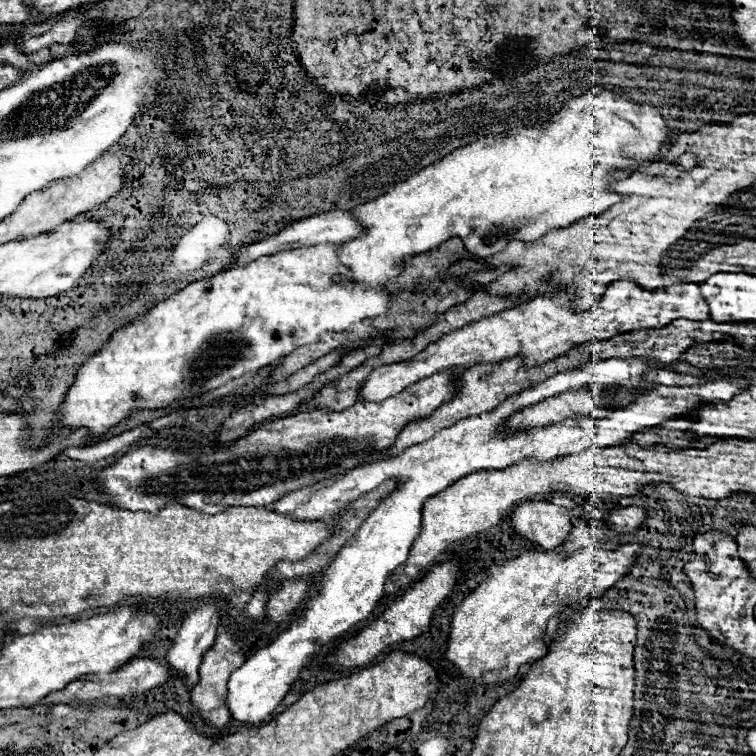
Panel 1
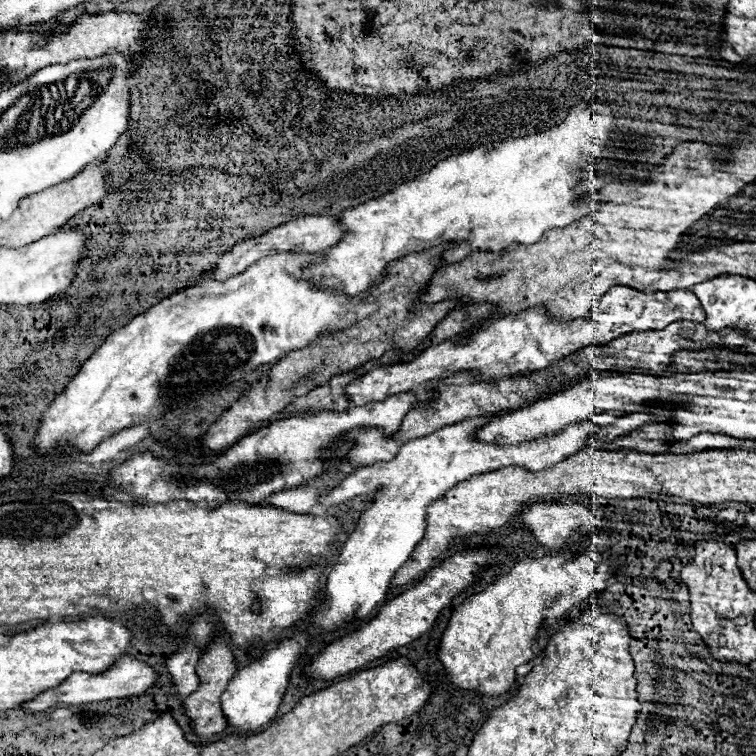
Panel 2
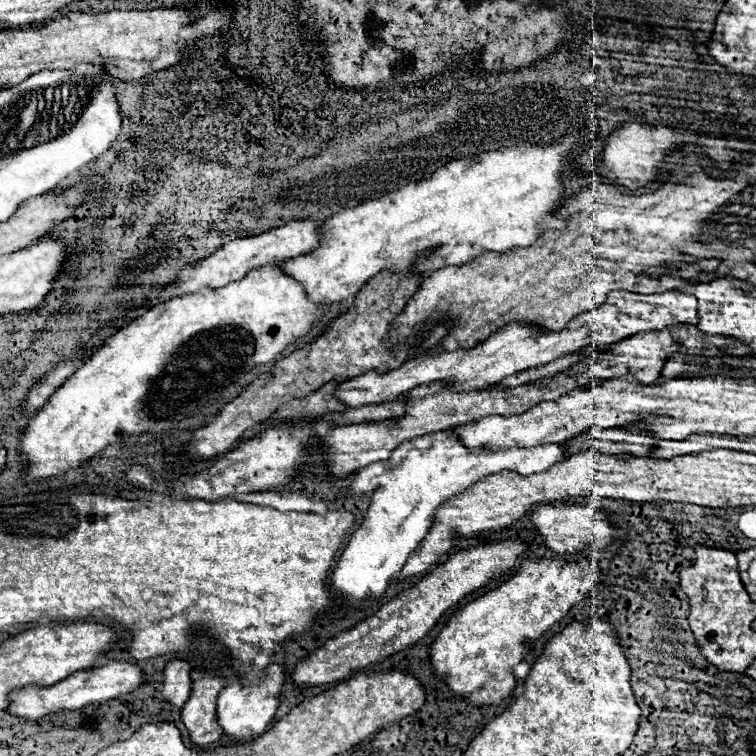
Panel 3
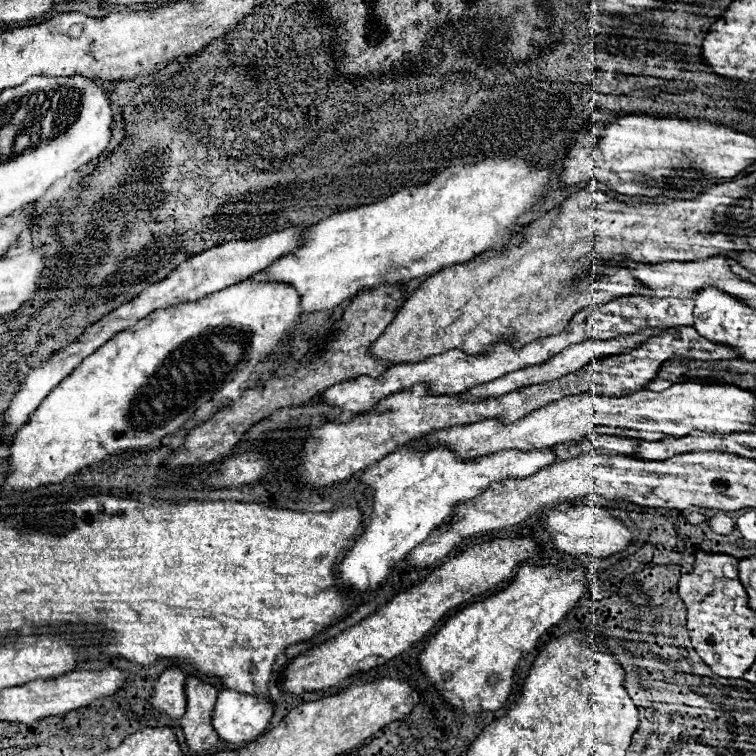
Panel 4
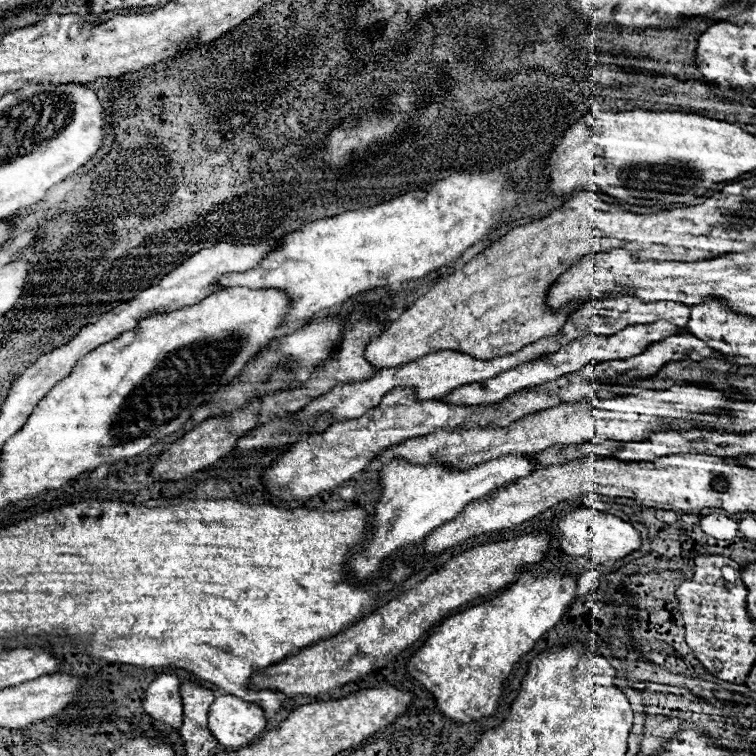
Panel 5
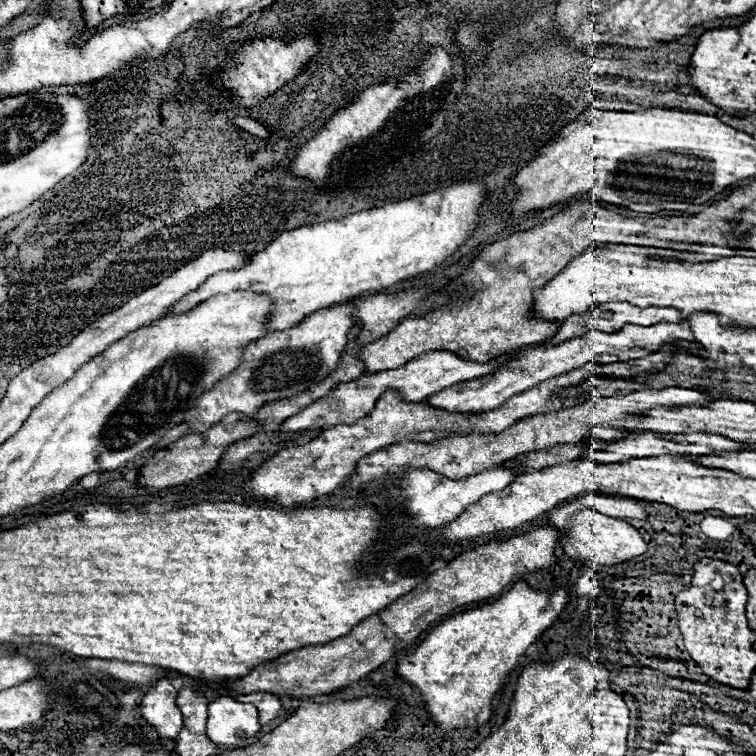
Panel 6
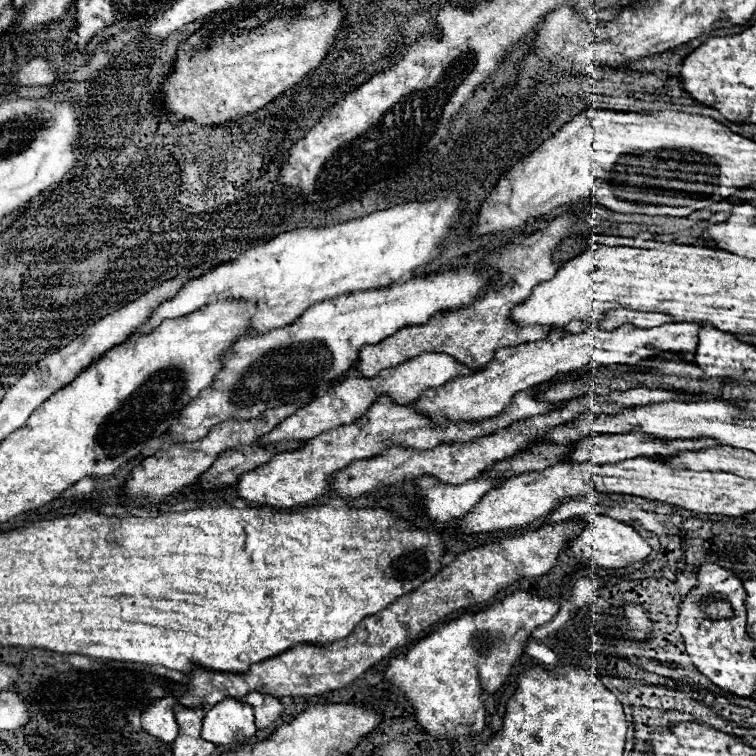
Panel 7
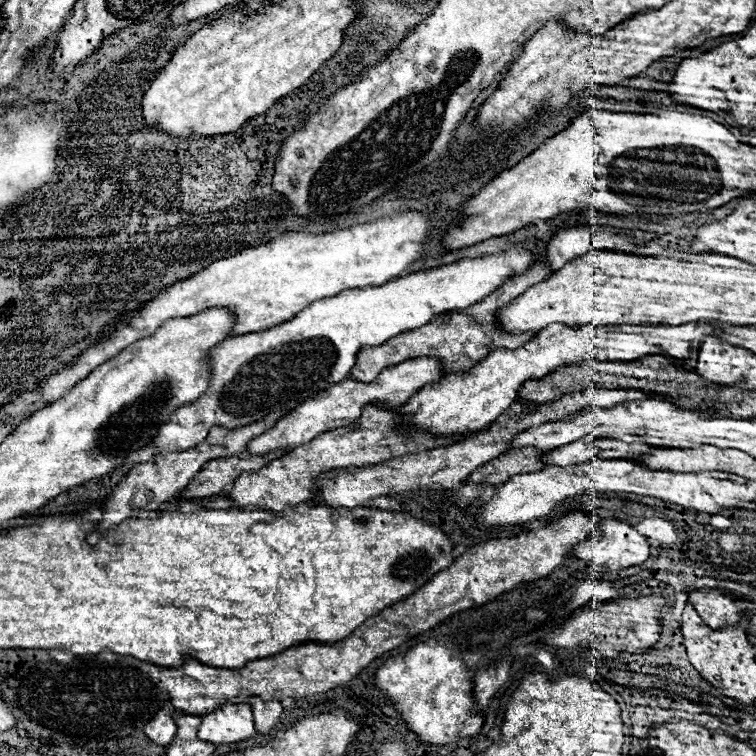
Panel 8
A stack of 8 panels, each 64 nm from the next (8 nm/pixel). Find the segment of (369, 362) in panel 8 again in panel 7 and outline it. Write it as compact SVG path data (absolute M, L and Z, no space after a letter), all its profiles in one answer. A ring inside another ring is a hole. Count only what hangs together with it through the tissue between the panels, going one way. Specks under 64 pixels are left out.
M564 214L554 218L548 228L534 232L532 236L520 240L520 244L512 244L508 248L500 248L496 252L486 254L484 264L494 266L500 272L500 280L486 292L482 298L474 300L472 304L456 310L442 310L434 314L426 324L422 326L408 326L396 332L394 336L382 340L380 344L374 346L364 346L360 350L358 362L354 372L360 378L374 378L380 374L384 368L392 368L398 364L404 364L424 352L438 352L438 354L450 354L456 362L460 362L466 368L482 368L492 360L492 354L496 348L508 348L508 346L518 346L526 342L536 342L546 338L550 332L550 326L532 326L532 328L518 328L510 320L510 310L526 300L532 292L532 288L538 282L550 280L560 266L552 262L552 250L558 248L558 244L576 234L596 234L596 236L610 236L610 234L600 234L600 232L590 232L590 216L584 214Z

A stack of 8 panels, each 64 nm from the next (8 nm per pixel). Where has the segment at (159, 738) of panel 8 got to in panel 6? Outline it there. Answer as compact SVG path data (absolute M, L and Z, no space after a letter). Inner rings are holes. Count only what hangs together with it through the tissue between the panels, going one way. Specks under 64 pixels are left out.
M164 678L152 686L140 704L144 720L158 732L160 738L172 740L182 728L182 714L176 706L176 696L178 690Z

